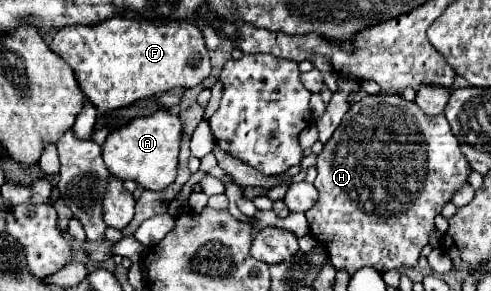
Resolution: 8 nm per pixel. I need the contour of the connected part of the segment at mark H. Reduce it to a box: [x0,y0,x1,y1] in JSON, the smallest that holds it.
[305,95,469,273]

